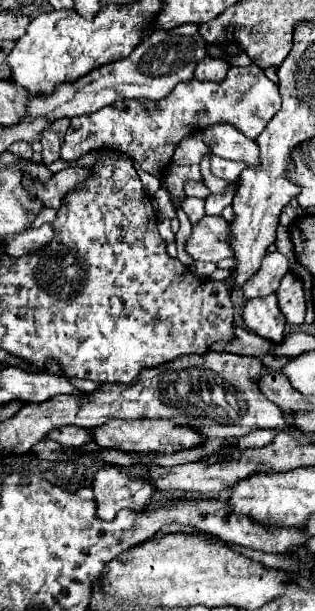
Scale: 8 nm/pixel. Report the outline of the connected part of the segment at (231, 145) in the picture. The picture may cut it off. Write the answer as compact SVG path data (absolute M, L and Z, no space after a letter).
M212 125L204 129L204 141L210 145L212 153L222 159L242 161L246 167L260 167L260 151L256 141L244 137L232 125Z

